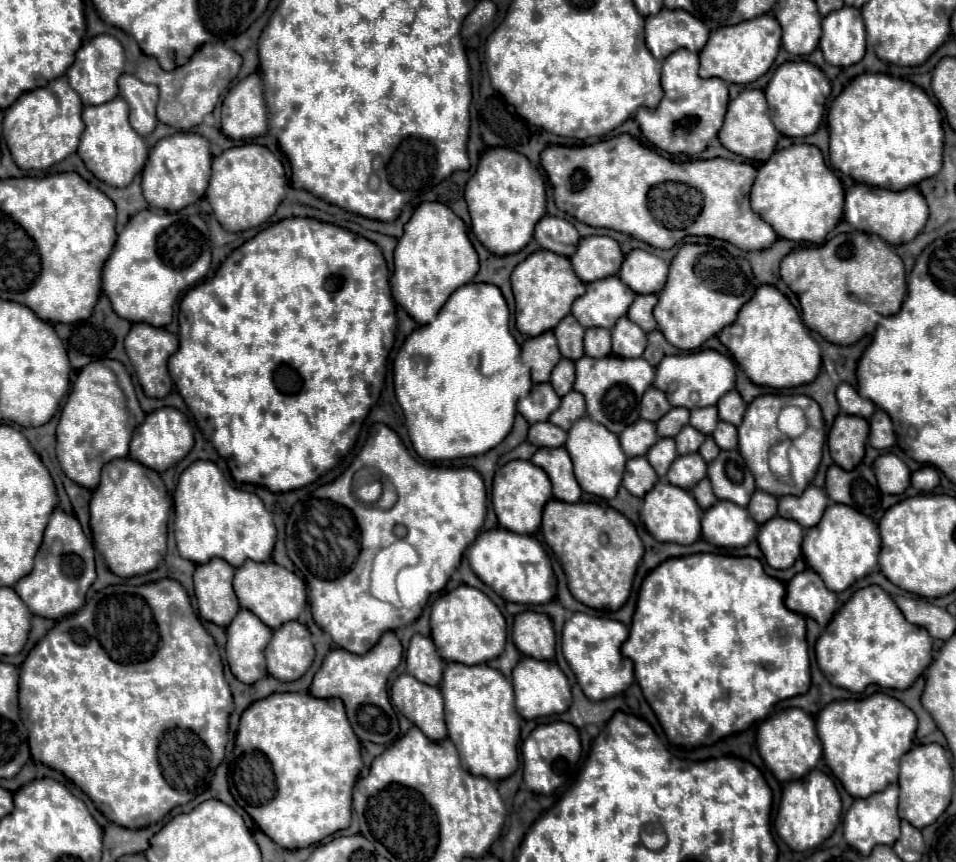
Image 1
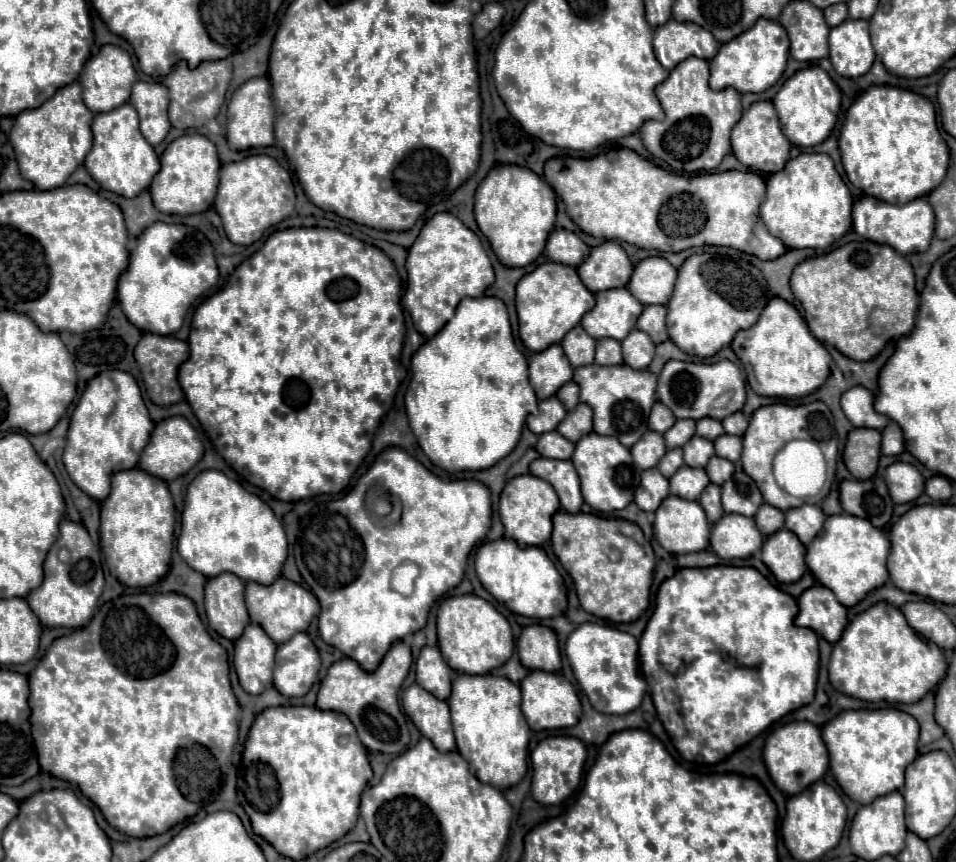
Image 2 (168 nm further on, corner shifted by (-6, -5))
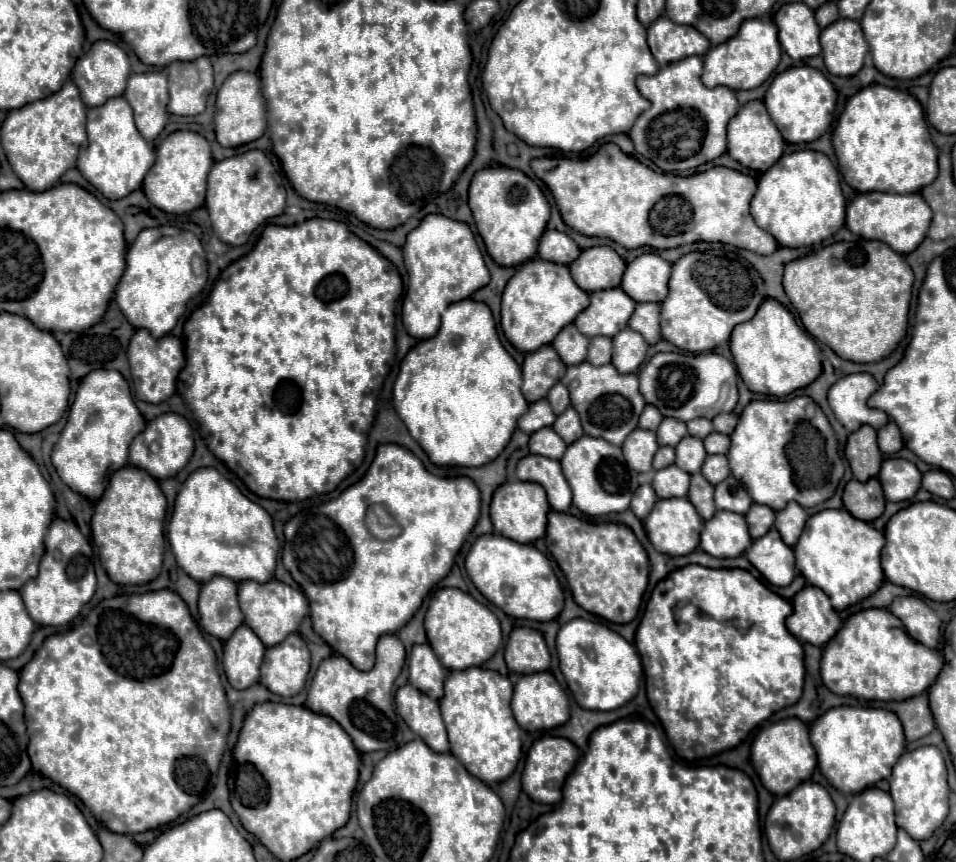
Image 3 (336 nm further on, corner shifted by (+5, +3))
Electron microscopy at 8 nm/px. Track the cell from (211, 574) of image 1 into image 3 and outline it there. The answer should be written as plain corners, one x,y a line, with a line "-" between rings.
226,576
210,578
200,590
200,626
220,640
226,640
242,624
236,590
238,584

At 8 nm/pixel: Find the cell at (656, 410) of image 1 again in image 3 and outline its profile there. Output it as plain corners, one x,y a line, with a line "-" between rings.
646,406
646,410
642,412
642,418
640,418
640,428
656,430
660,422
662,422
662,414
658,414
658,408
656,406

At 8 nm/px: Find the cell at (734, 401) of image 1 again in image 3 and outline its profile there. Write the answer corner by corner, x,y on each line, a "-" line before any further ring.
718,414
714,420
712,420
712,424
714,424
714,430
716,432
720,432
720,434
732,434
734,432
734,428
736,428
736,424
738,424
738,416
736,414

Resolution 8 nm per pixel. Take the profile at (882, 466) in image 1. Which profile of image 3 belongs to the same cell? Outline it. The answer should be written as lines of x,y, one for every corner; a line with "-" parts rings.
888,458
880,466
878,480
882,482
886,500
900,502
910,500
918,492
922,474
912,462
904,458

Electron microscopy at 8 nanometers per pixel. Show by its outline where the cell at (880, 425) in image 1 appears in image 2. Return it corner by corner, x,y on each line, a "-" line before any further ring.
889,422
889,426
883,430
881,452
885,456
897,456
903,452
903,432
895,422

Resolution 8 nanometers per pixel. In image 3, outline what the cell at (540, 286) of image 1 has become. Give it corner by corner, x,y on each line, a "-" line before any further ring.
540,258
528,260
506,284
506,290
502,294
502,332
510,340
510,344
522,352
532,352
538,350
538,346
550,344
554,336
588,306
588,294
572,280
568,266
556,264
556,262
546,262

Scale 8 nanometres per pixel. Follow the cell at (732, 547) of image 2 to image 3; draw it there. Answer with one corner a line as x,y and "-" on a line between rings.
718,510
710,522
704,522
700,548
716,558
740,556
750,544
752,538
742,514

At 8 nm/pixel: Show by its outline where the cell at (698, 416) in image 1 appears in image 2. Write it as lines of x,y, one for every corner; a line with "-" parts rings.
703,418
701,422
697,422
697,436
707,438
707,440
715,440
721,434
723,434
721,422
713,422
711,418

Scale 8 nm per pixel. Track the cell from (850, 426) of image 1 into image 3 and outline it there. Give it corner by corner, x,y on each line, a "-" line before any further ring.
860,426
848,436
844,454
856,480
866,482
868,478
874,478
882,462
882,454
876,444
876,430
872,426

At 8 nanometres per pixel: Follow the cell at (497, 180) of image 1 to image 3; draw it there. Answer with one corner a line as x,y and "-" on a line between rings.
486,166
478,170
470,182
468,206
474,214
476,230
496,264
516,266
536,254
538,240
550,218
550,206
538,184
522,170
508,166

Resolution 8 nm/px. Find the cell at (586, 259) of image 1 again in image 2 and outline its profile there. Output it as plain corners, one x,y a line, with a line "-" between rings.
611,240
593,248
589,258
577,268
577,272
581,276
581,282
593,294
597,294
601,290
627,286
633,274
633,264
629,262
619,242

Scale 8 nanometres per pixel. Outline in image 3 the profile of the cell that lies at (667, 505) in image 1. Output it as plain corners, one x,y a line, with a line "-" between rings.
688,498
658,500
644,520
650,542
658,552
684,556
698,548
702,518

